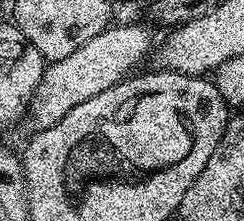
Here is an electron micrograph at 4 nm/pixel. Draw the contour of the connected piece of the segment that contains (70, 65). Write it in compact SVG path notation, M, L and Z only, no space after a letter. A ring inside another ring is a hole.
M137 23L117 26L111 25L103 33L99 33L99 37L91 37L87 45L82 45L80 49L75 49L75 53L63 57L63 61L55 61L46 66L41 84L33 92L31 100L31 115L33 111L33 123L37 131L47 129L55 125L55 121L67 117L67 113L71 113L75 105L83 105L87 97L95 97L95 93L111 89L130 73L136 72L140 68L137 66L148 55L150 58L155 39L153 43L153 35L148 31L148 26L140 27Z

